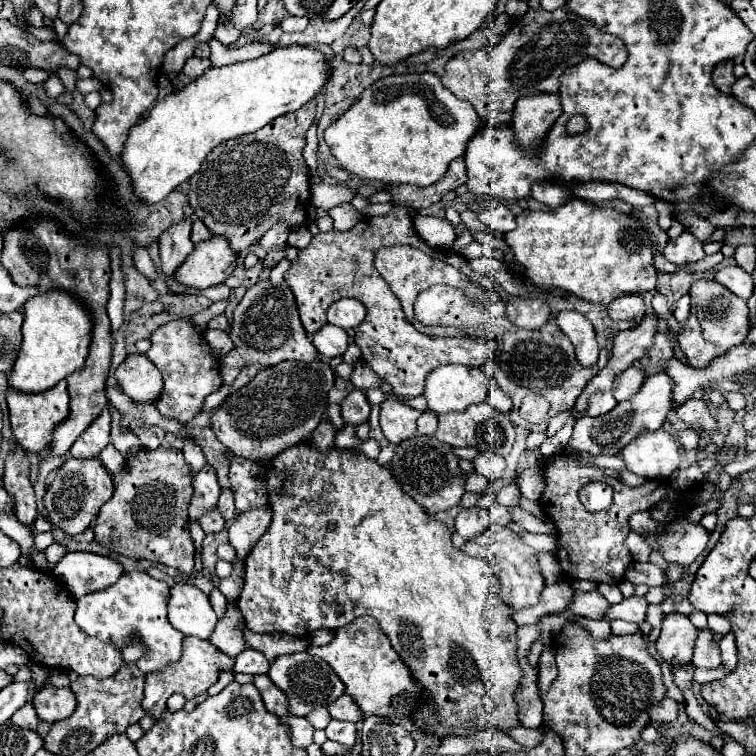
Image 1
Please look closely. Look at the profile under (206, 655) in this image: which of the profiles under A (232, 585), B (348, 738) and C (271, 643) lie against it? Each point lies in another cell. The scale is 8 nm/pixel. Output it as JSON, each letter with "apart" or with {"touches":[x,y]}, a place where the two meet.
{"A":"apart","B":"apart","C":"apart"}

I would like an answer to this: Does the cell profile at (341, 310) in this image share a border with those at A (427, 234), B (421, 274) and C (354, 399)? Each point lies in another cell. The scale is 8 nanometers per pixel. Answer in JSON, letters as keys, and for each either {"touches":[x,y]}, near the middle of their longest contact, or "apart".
{"A":"apart","B":"apart","C":"apart"}

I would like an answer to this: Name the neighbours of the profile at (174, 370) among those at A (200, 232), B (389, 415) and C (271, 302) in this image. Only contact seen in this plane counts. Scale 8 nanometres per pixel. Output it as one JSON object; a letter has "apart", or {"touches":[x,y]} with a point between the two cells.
{"A":"apart","B":"apart","C":{"touches":[220,372]}}

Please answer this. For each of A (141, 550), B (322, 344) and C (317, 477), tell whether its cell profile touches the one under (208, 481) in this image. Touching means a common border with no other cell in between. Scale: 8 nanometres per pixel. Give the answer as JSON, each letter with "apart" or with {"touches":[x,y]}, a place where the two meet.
{"A":{"touches":[190,499]},"B":"apart","C":"apart"}

